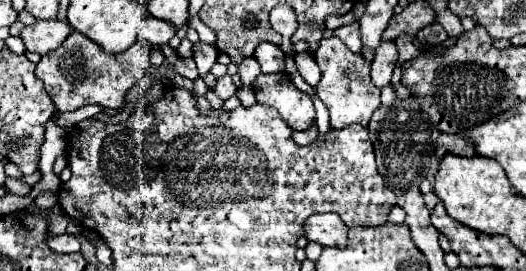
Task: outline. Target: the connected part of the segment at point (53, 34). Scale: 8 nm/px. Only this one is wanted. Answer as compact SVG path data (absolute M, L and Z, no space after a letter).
M37 20L31 26L25 26L21 38L29 52L49 54L71 34L71 26L61 20Z

